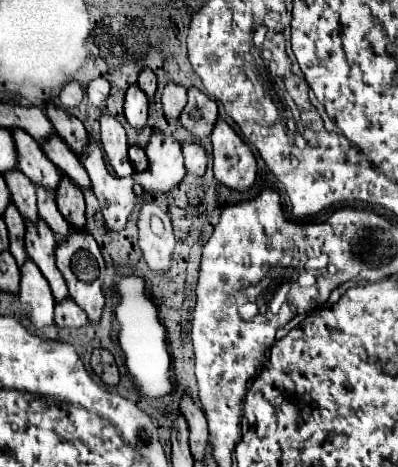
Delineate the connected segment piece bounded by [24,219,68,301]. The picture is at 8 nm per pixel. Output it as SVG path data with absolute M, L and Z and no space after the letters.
M44 219L24 221L26 225L26 253L38 265L42 275L48 279L50 289L56 301L64 301L68 297L68 287L64 285L62 273L56 269L56 259L52 257L52 249L56 249L56 239L52 229Z

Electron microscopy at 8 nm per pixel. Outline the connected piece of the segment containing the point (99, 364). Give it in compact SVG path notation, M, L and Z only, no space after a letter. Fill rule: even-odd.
M94 349L92 351L92 361L90 361L94 373L106 383L106 385L118 385L118 367L116 367L116 361L112 357L112 353L108 349Z

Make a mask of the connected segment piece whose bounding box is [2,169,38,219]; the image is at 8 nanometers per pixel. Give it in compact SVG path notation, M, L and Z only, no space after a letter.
M10 169L10 175L4 173L2 177L8 183L12 203L18 207L22 217L36 219L38 209L36 209L36 191L34 191L32 181L28 177L24 177L24 173L20 173L18 169Z

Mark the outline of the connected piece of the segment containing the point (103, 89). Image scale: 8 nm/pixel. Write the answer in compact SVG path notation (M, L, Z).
M98 77L98 79L90 81L90 85L86 87L86 93L88 93L88 99L90 99L92 105L104 107L104 101L106 101L106 97L110 93L110 85L108 85L108 81L104 77Z

